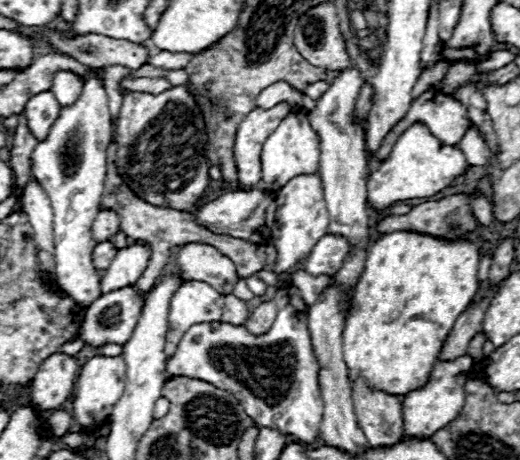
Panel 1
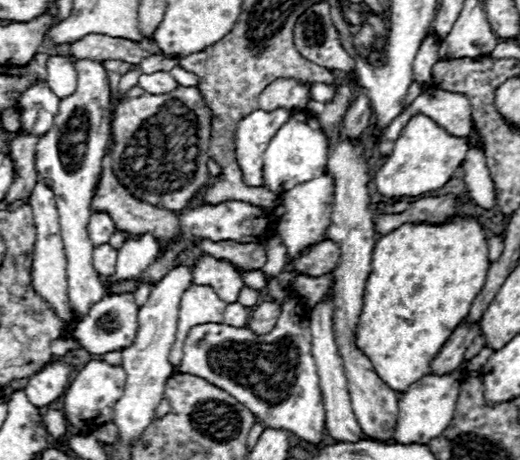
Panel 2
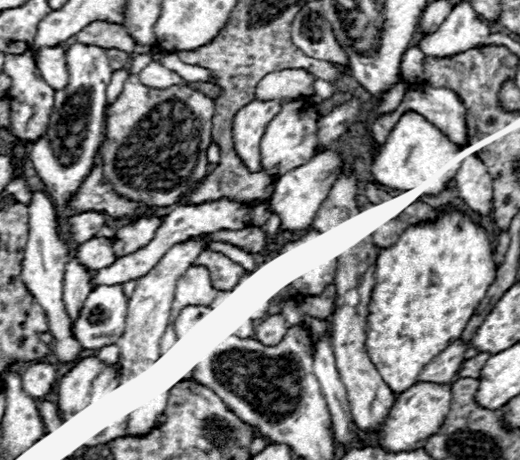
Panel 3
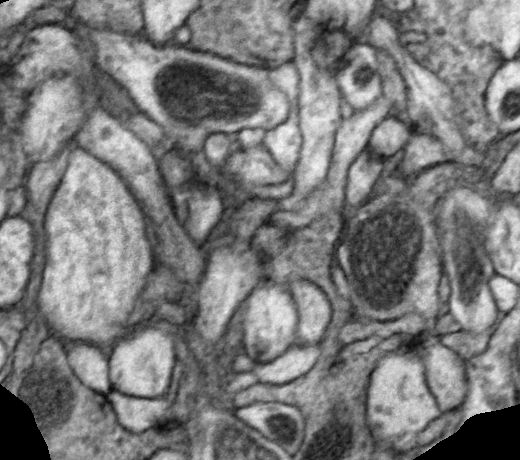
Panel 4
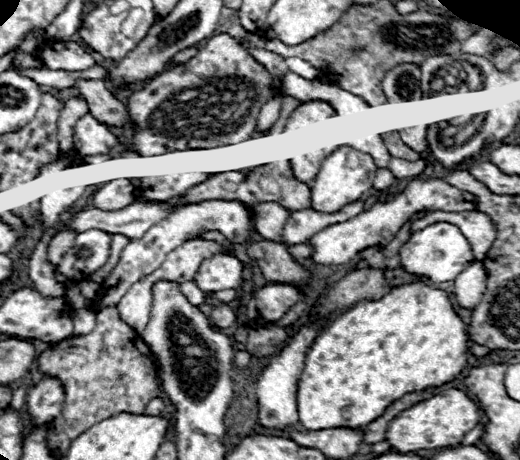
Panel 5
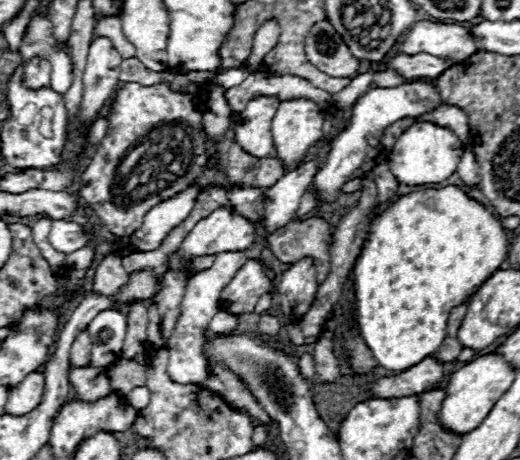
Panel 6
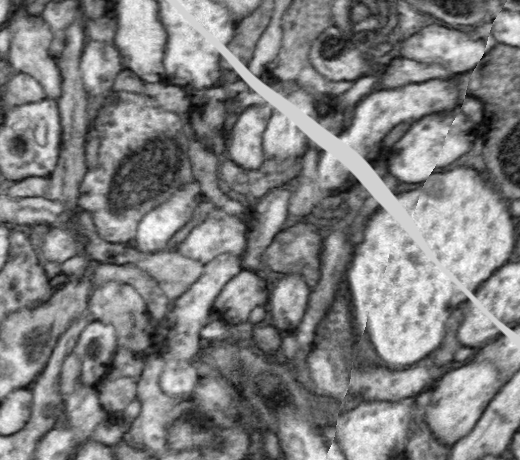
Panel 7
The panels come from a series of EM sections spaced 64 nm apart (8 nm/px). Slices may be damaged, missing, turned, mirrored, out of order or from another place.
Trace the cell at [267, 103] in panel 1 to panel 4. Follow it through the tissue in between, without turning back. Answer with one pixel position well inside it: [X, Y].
[296, 361]

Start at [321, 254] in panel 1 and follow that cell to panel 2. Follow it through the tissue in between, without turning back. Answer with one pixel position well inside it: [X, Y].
[322, 259]

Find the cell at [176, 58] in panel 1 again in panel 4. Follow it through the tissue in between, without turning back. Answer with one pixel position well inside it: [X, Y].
[391, 261]

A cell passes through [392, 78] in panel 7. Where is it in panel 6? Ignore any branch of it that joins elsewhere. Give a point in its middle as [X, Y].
[421, 65]

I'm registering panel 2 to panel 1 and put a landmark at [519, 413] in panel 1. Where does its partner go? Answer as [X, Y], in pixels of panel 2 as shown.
[519, 419]

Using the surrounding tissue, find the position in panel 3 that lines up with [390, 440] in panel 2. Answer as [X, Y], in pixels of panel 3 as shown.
[391, 443]

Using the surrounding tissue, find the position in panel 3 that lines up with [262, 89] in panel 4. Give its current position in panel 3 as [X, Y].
[211, 367]

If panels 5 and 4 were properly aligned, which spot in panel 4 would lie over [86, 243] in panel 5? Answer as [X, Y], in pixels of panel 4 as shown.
[367, 82]

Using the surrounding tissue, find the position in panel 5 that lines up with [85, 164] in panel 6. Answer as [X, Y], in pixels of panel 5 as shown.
[143, 81]

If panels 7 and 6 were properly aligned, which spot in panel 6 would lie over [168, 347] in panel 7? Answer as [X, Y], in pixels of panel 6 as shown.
[176, 337]

